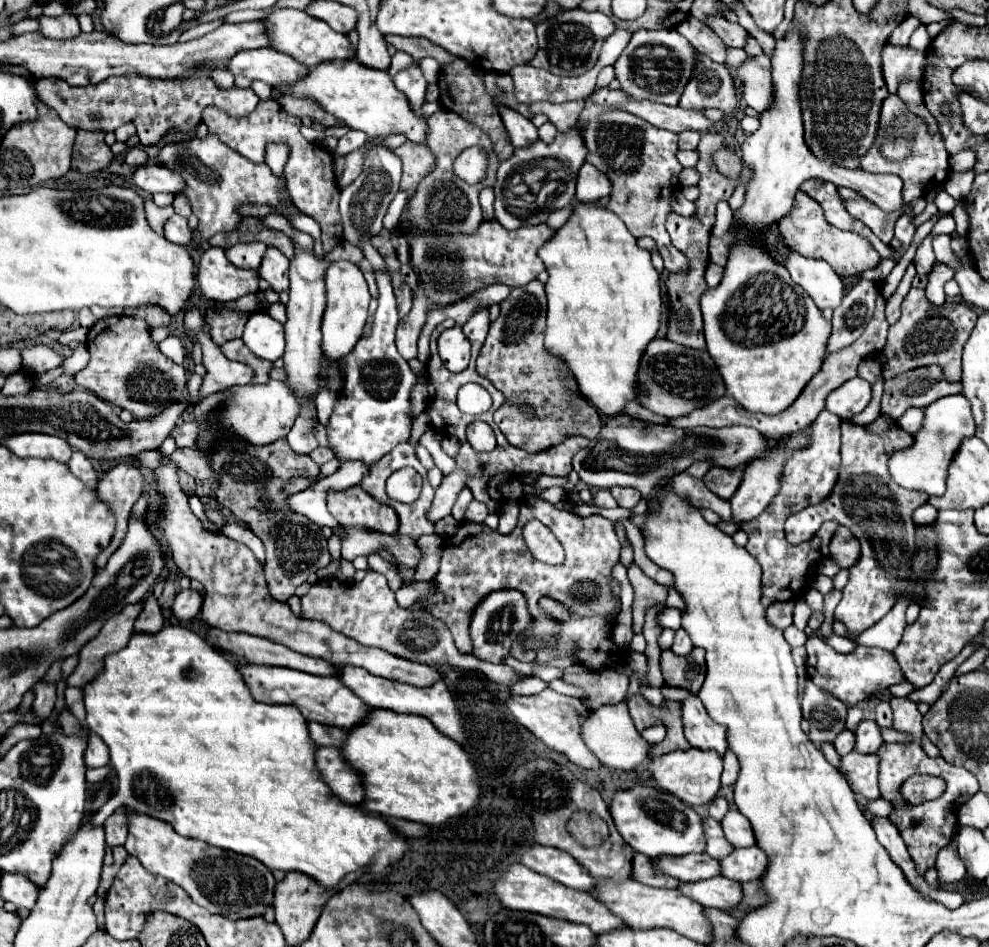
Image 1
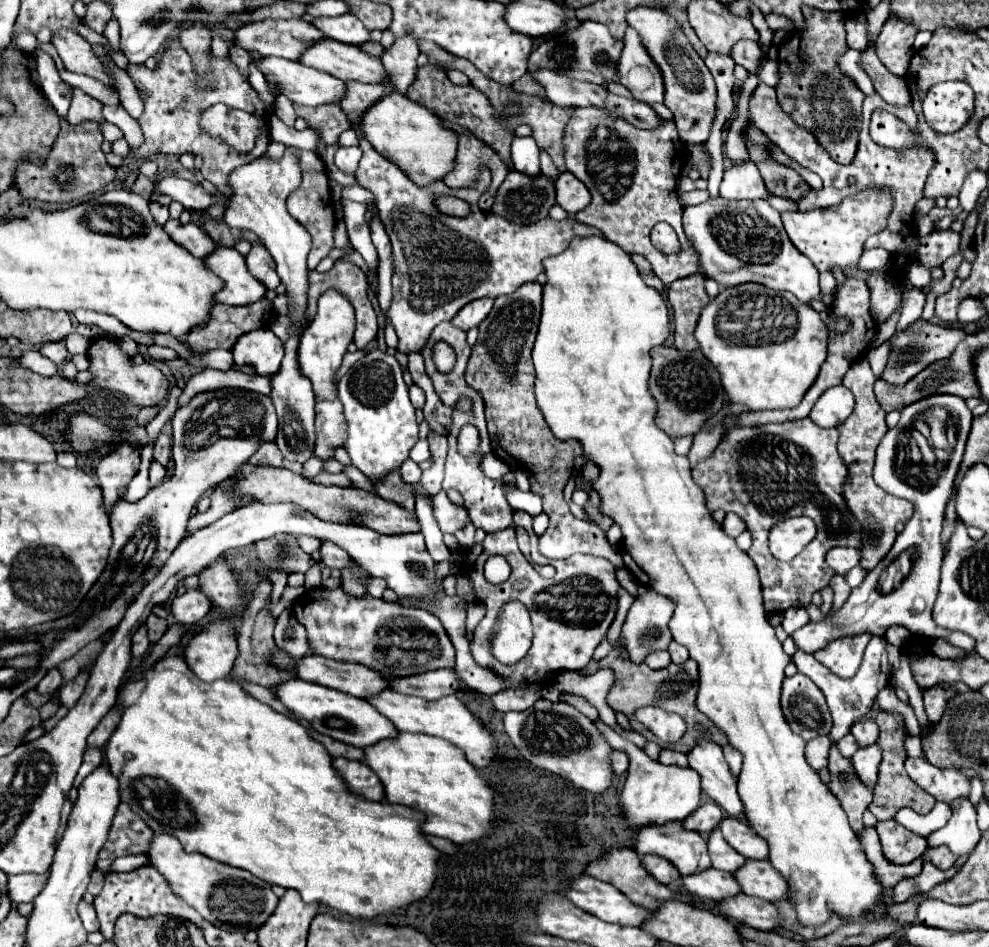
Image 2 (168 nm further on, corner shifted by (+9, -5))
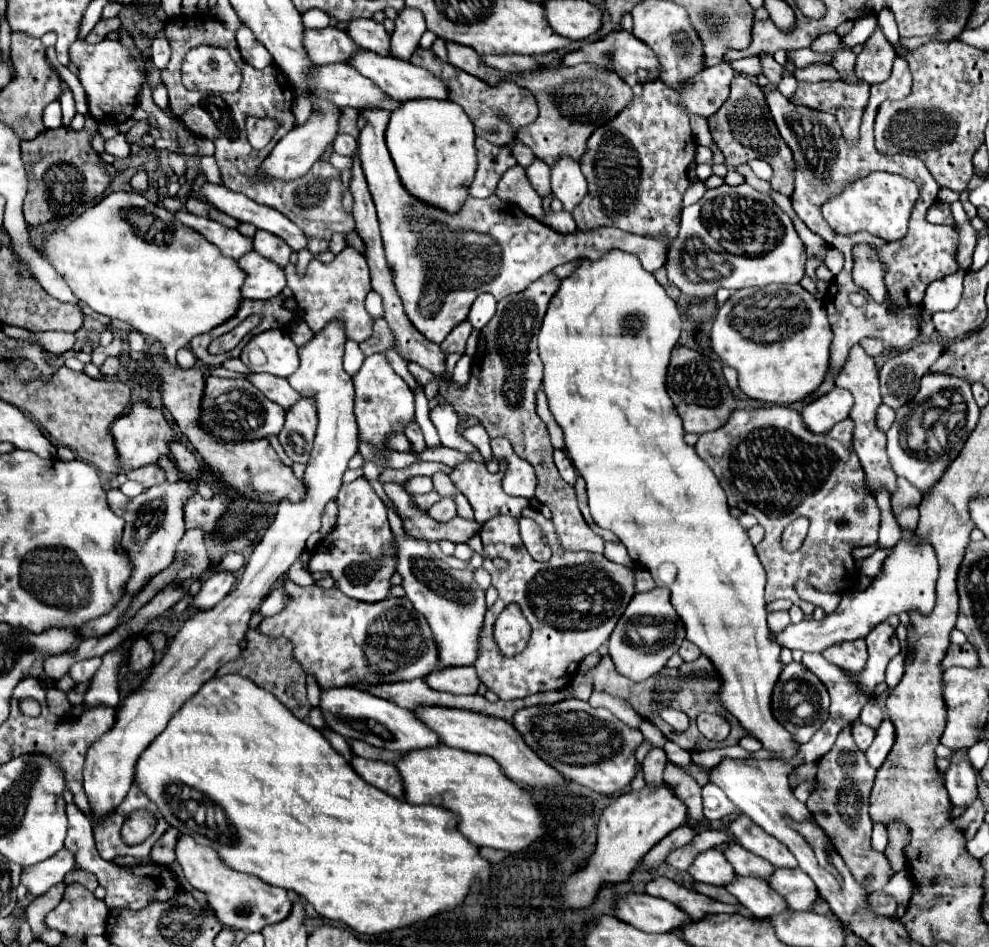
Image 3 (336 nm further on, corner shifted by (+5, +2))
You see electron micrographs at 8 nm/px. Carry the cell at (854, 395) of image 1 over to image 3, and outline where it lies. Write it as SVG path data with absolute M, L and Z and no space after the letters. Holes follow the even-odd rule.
M834 387L830 393L822 395L820 399L804 405L802 409L802 423L806 429L822 435L828 433L836 423L844 421L850 415L850 409L854 405L854 399L850 397L850 391Z

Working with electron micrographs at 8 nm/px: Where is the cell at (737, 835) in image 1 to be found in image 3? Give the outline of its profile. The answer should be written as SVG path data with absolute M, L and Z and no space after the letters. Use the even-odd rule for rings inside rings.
M738 815L730 823L730 835L734 841L738 841L744 849L752 851L758 857L764 857L770 861L774 867L784 867L784 869L796 869L798 861L796 857L788 851L784 843L778 843L774 837L766 835L750 817Z

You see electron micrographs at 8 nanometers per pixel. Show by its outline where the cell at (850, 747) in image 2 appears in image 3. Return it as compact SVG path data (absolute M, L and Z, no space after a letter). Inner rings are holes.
M858 721L858 723L854 723L852 735L854 735L854 741L856 741L856 745L858 745L862 751L866 751L866 749L872 745L872 741L874 741L874 735L876 735L876 731L874 731L874 729L870 729L868 725L862 725L862 723Z

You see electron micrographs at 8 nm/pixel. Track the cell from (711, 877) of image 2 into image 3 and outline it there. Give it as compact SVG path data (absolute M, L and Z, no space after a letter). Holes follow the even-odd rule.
M736 877L734 883L726 885L730 891L750 913L758 919L772 917L774 913L790 913L792 909L786 905L786 899L778 895L770 885L762 879L754 877Z

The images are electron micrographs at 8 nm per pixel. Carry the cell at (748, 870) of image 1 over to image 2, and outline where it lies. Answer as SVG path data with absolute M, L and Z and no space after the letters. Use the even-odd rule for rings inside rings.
M746 860L742 868L734 872L740 888L748 896L758 896L768 902L784 900L788 894L786 880L778 872L774 872L768 860Z

